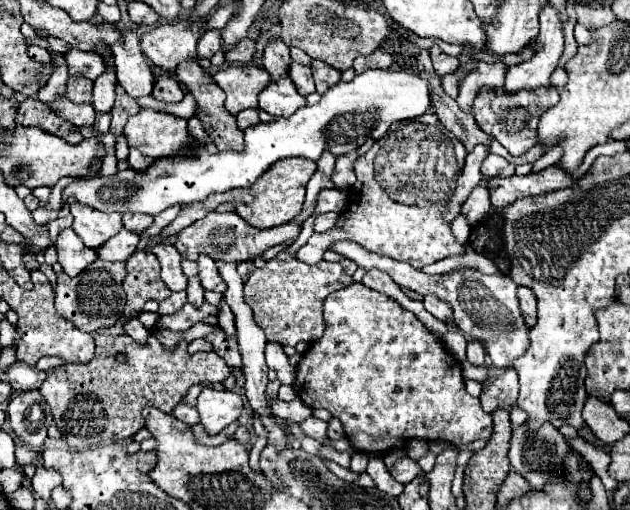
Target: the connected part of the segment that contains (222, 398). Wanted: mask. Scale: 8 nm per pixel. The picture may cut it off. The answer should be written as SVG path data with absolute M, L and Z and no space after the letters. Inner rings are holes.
M202 389L196 405L200 413L200 423L206 427L210 435L220 433L226 425L236 421L242 413L242 399L234 391L216 391L216 389Z

